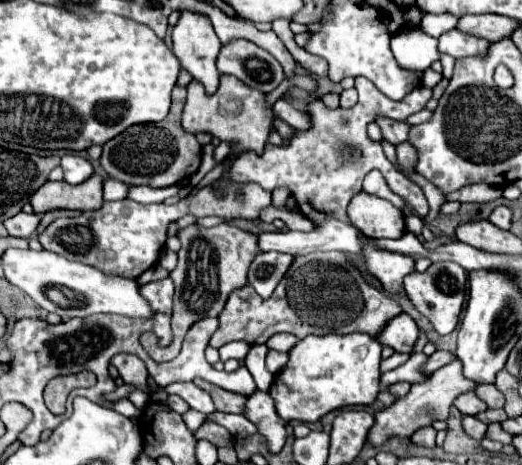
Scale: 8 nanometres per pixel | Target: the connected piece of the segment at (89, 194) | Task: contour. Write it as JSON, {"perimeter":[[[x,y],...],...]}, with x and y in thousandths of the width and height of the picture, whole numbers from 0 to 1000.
{"perimeter":[[[178,374],[167,391],[136,400],[125,387],[86,391],[63,422],[59,443],[71,460],[102,447],[136,447],[136,452],[186,452],[197,439],[197,400],[193,378]]]}

